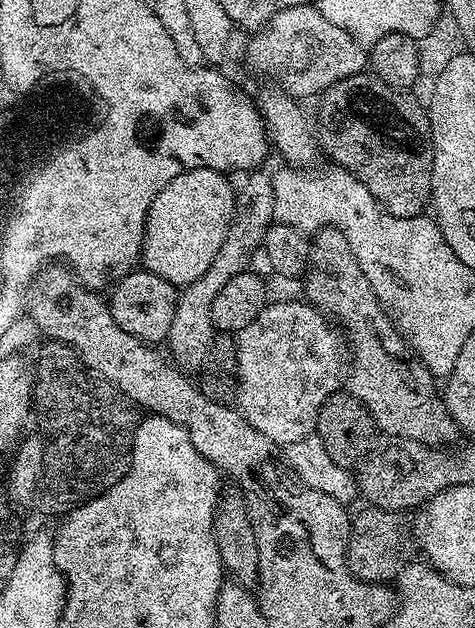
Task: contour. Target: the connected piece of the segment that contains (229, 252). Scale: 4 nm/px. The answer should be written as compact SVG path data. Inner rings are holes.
M252 171L247 174L244 186L239 186L236 199L236 213L232 216L232 225L226 231L226 239L222 239L222 247L218 247L218 255L206 267L203 275L198 275L194 283L183 286L176 299L174 319L170 323L170 331L166 338L166 346L173 353L173 358L181 357L186 364L195 366L210 351L210 343L216 338L217 329L212 322L214 298L218 291L234 279L234 275L245 272L252 261L252 256L261 252L264 236L268 228L274 224L274 187L272 178L264 171Z

